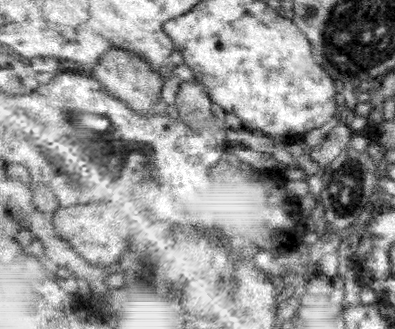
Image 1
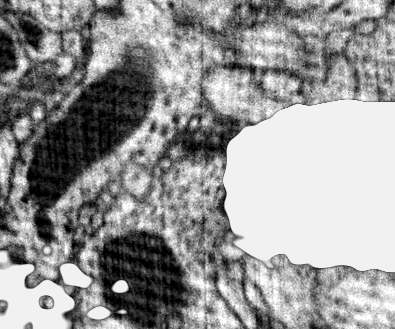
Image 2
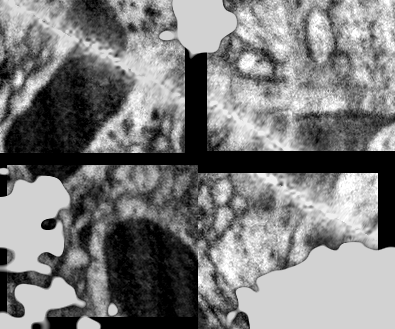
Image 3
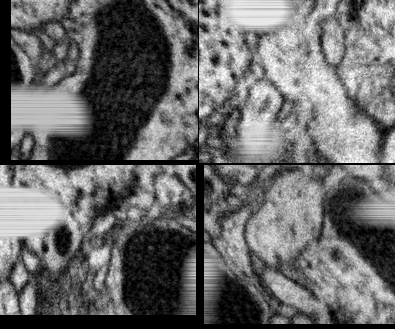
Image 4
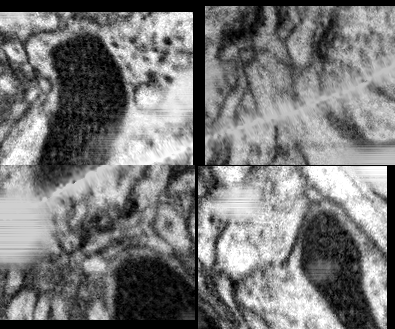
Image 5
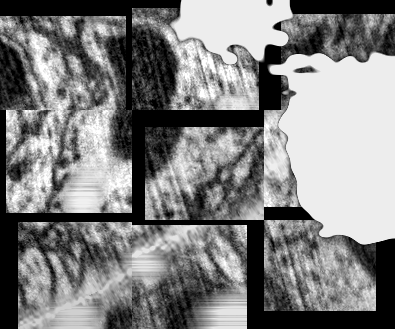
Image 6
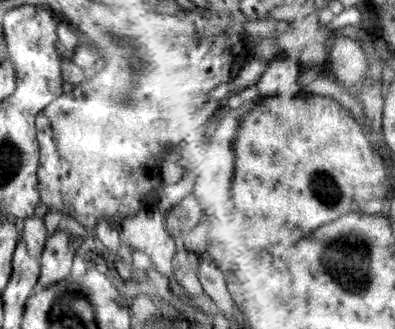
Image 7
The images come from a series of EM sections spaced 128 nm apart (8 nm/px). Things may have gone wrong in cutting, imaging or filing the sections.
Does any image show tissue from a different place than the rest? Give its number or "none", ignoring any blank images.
1

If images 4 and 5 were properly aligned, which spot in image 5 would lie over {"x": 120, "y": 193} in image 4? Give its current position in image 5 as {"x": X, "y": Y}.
{"x": 99, "y": 211}

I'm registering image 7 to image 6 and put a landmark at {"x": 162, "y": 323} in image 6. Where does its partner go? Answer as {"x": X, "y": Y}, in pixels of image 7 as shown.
{"x": 137, "y": 328}

